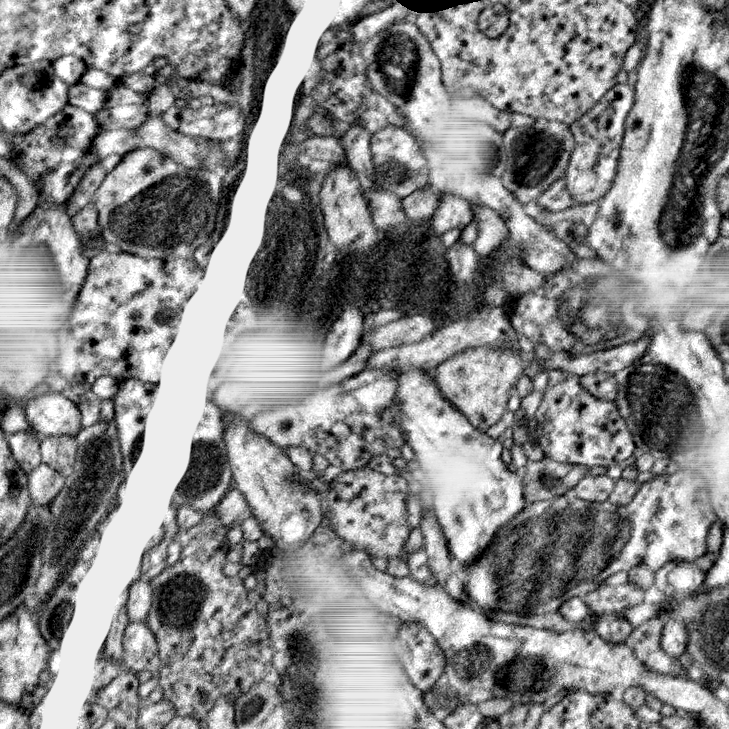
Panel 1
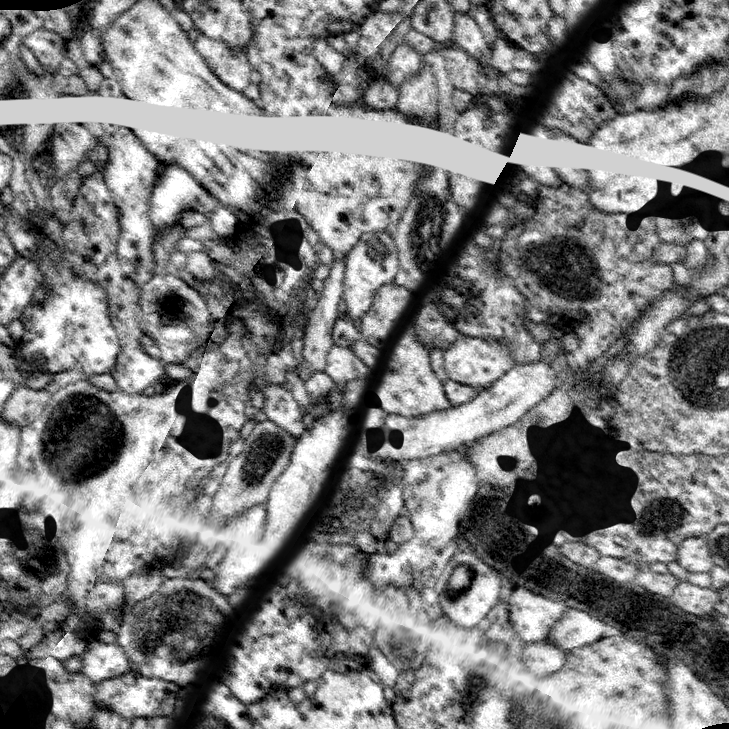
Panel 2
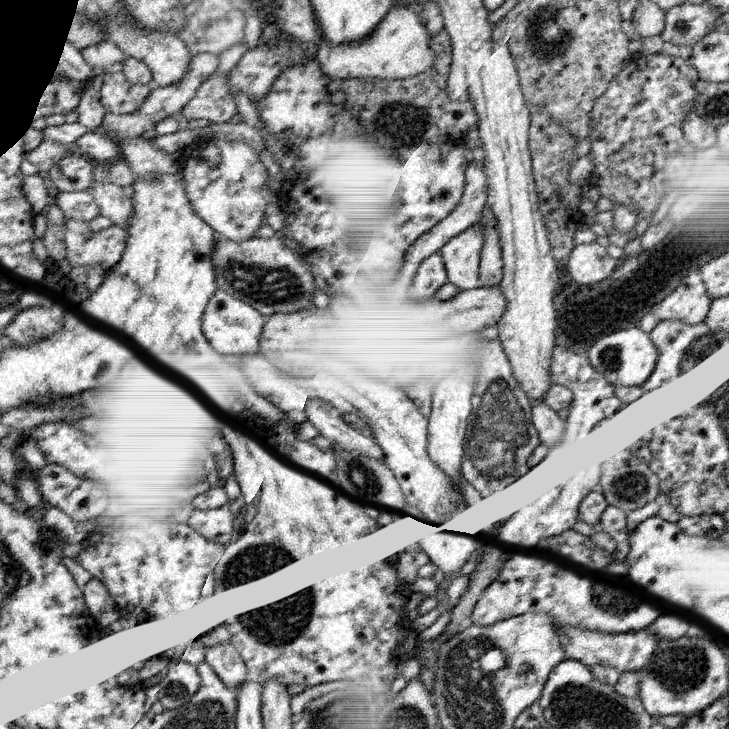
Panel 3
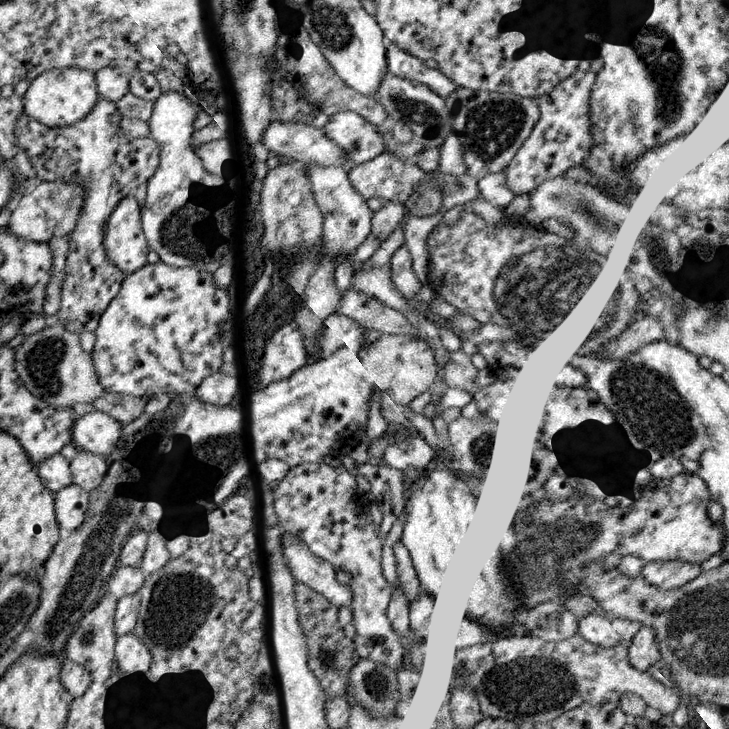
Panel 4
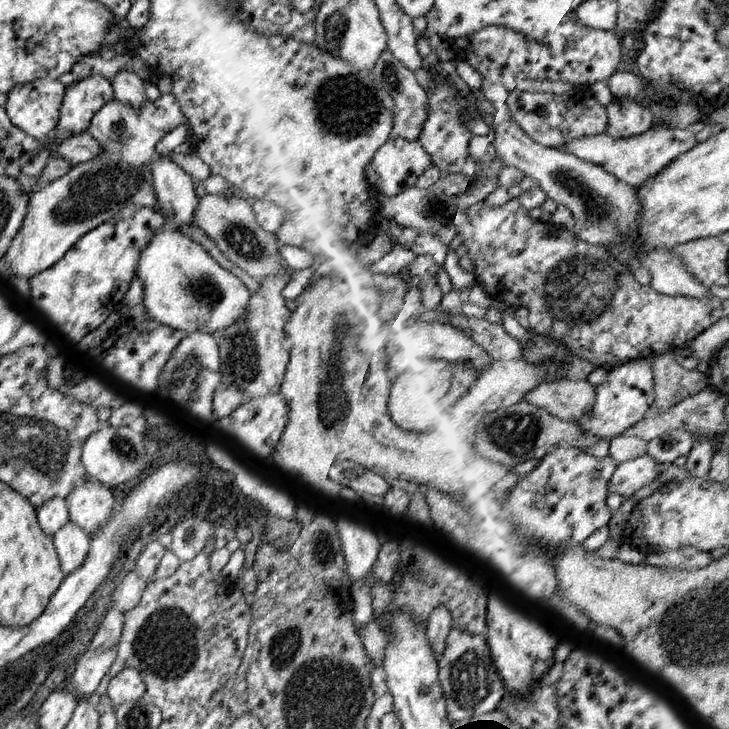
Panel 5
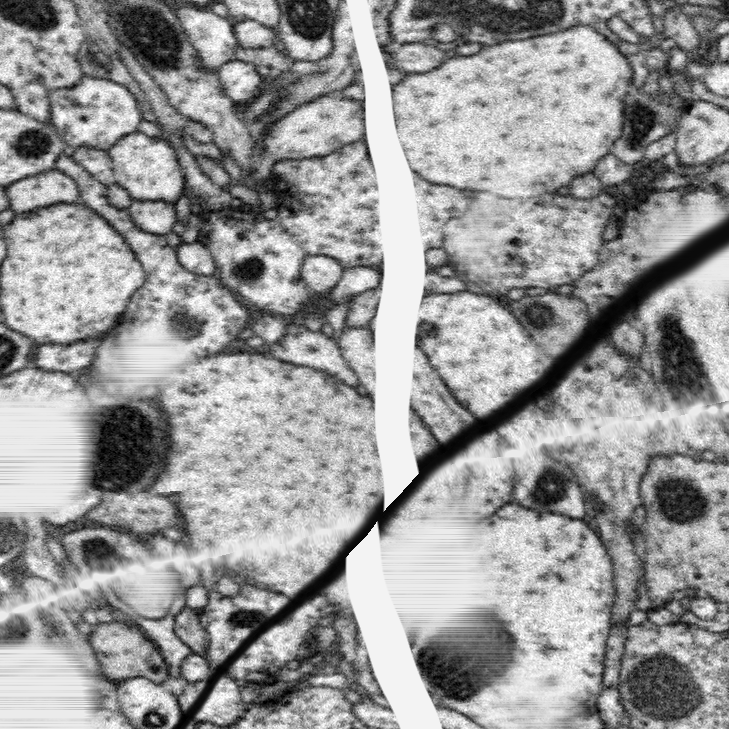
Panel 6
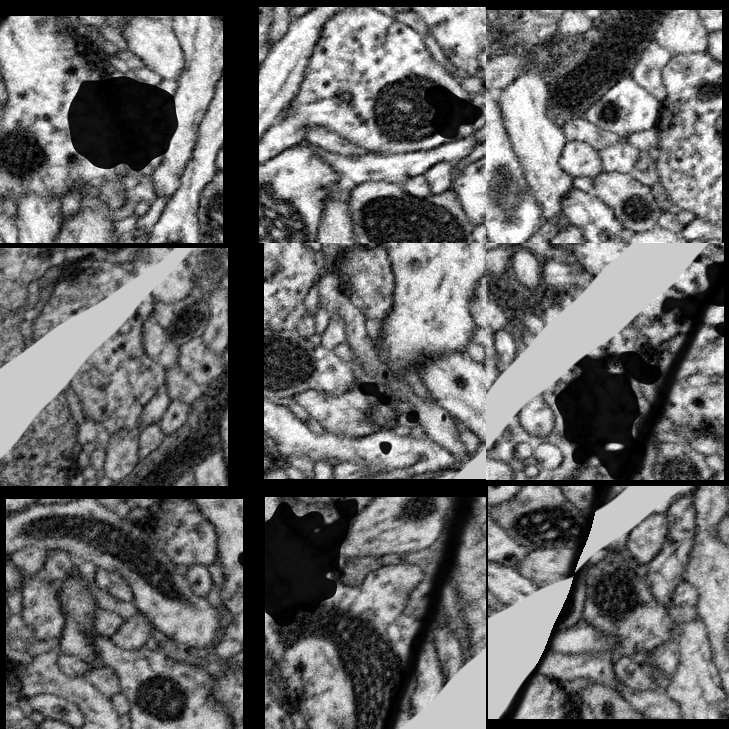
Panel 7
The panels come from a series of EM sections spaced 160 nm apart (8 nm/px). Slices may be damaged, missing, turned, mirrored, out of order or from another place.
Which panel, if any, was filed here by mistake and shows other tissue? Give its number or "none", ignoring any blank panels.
6

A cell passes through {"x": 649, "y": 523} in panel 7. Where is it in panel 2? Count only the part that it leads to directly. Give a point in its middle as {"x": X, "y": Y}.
{"x": 475, "y": 362}

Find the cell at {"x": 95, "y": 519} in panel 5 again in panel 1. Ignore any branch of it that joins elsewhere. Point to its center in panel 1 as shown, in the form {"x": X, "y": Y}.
{"x": 58, "y": 453}

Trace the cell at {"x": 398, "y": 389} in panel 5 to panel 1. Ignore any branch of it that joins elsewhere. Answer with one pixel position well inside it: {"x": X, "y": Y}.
{"x": 477, "y": 385}

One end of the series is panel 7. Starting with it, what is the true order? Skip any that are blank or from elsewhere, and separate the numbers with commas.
7, 3, 2, 5, 4, 1

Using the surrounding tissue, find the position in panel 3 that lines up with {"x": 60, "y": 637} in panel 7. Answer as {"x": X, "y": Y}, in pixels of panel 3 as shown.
{"x": 71, "y": 104}

